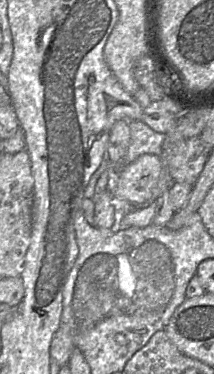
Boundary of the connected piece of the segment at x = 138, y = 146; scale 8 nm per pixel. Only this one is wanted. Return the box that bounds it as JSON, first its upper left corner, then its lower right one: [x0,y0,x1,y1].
[125,121,165,163]

